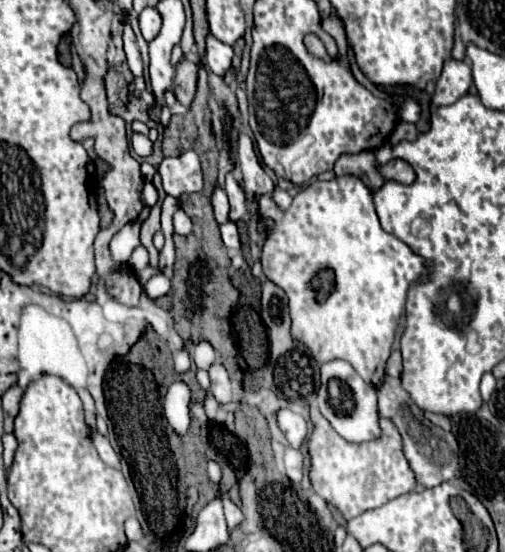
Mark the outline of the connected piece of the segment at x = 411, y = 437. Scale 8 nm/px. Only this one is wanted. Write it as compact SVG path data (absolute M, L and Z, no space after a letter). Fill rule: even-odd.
M387 376L383 380L383 384L377 388L377 396L379 396L381 416L391 420L403 438L403 454L415 474L417 484L421 484L423 488L433 488L433 486L439 486L441 482L451 480L457 472L457 450L459 448L457 448L455 436L451 432L445 432L443 428L431 424L423 416L423 410L417 404L409 402L411 396L403 390L401 378Z

